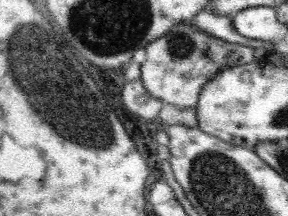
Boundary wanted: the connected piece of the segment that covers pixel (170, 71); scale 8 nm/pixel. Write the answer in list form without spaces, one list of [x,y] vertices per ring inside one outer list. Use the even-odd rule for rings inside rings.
[[[191,21],[174,25],[168,33],[151,41],[145,49],[146,61],[141,64],[140,74],[143,86],[152,97],[179,108],[195,107],[204,85],[213,80],[223,67],[236,67],[255,60],[251,47],[212,37],[194,27]]]

